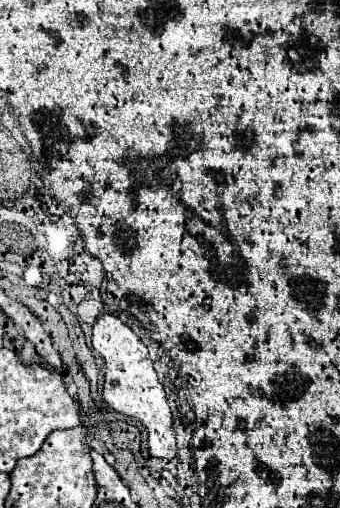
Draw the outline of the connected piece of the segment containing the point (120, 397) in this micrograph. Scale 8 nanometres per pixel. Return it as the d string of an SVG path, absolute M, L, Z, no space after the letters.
M102 315L94 321L92 347L104 359L102 399L120 415L136 417L148 431L148 451L152 457L172 459L176 455L176 439L172 429L172 413L166 403L164 387L156 377L146 345L114 315Z

